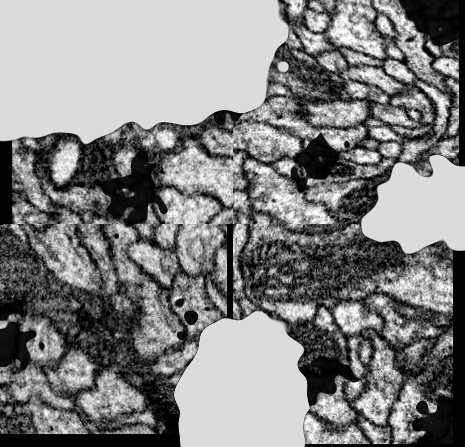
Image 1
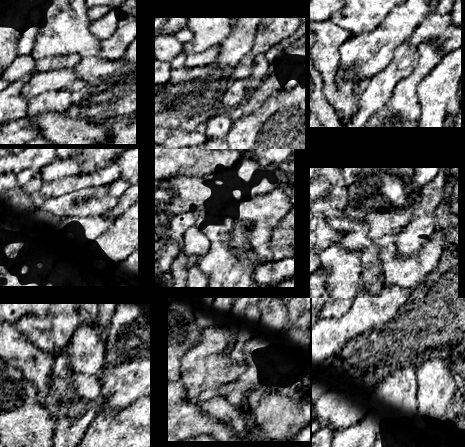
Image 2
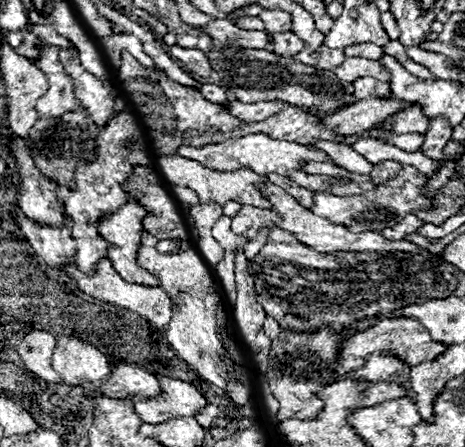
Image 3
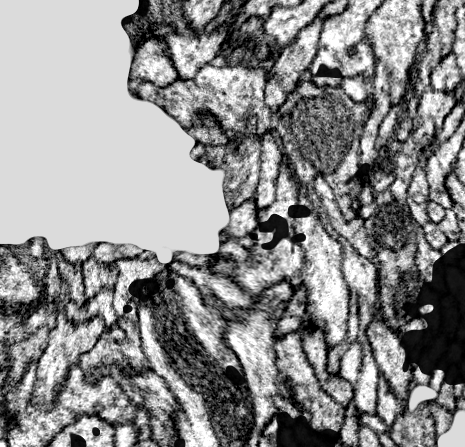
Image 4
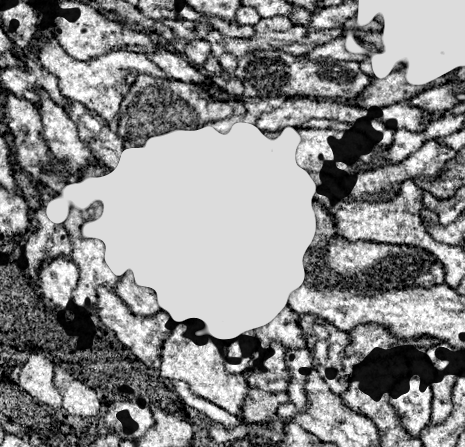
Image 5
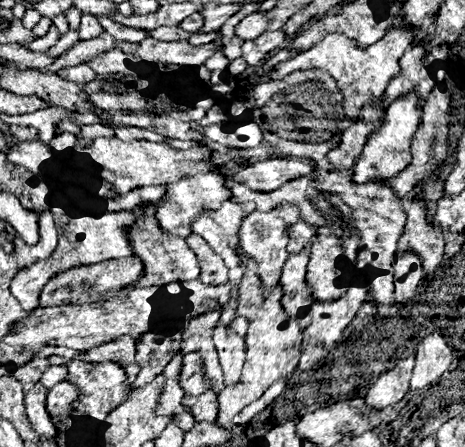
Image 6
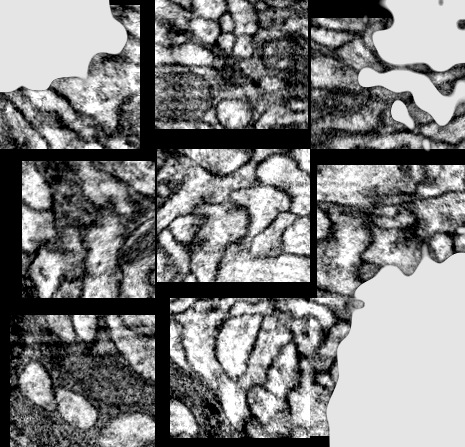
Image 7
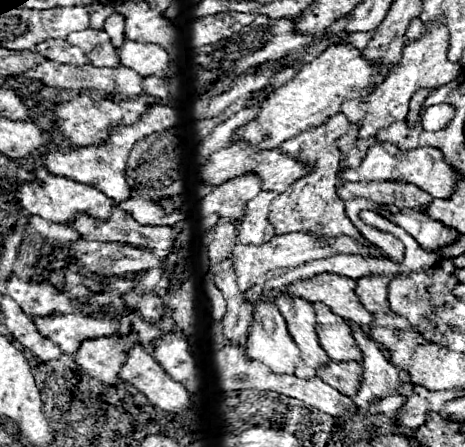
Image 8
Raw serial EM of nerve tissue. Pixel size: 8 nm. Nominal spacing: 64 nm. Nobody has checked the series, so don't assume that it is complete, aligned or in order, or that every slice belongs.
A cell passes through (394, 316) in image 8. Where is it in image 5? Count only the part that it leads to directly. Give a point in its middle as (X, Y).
(368, 343)

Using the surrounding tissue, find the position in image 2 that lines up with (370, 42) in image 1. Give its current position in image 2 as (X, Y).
(45, 43)

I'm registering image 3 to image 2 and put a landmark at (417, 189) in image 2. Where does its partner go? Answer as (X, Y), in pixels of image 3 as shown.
(27, 137)

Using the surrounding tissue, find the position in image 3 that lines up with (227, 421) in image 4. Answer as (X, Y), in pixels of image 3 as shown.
(419, 285)

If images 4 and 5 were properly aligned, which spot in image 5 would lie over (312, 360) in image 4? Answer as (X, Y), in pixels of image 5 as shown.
(369, 170)

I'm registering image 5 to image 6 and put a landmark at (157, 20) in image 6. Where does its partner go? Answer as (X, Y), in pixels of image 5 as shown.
(282, 8)

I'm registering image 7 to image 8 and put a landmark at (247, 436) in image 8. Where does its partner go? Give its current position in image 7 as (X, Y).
(178, 414)

